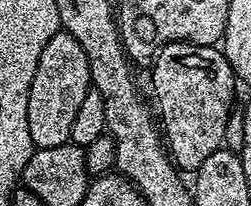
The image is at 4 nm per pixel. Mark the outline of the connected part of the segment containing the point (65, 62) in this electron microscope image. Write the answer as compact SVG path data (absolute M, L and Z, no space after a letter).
M65 30L50 36L44 50L40 50L36 74L28 94L28 134L35 149L70 143L72 122L80 110L80 102L84 102L84 94L88 94L91 86L88 58L80 42L76 42L76 38Z

